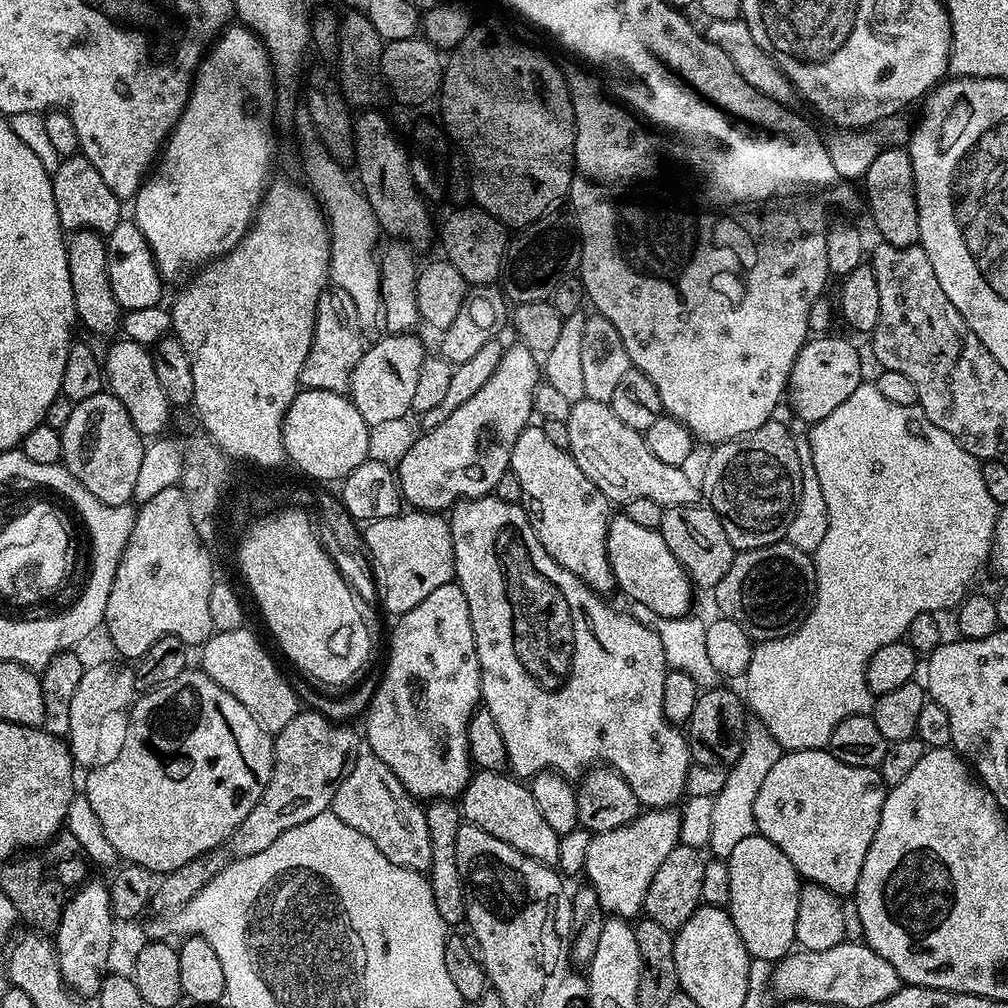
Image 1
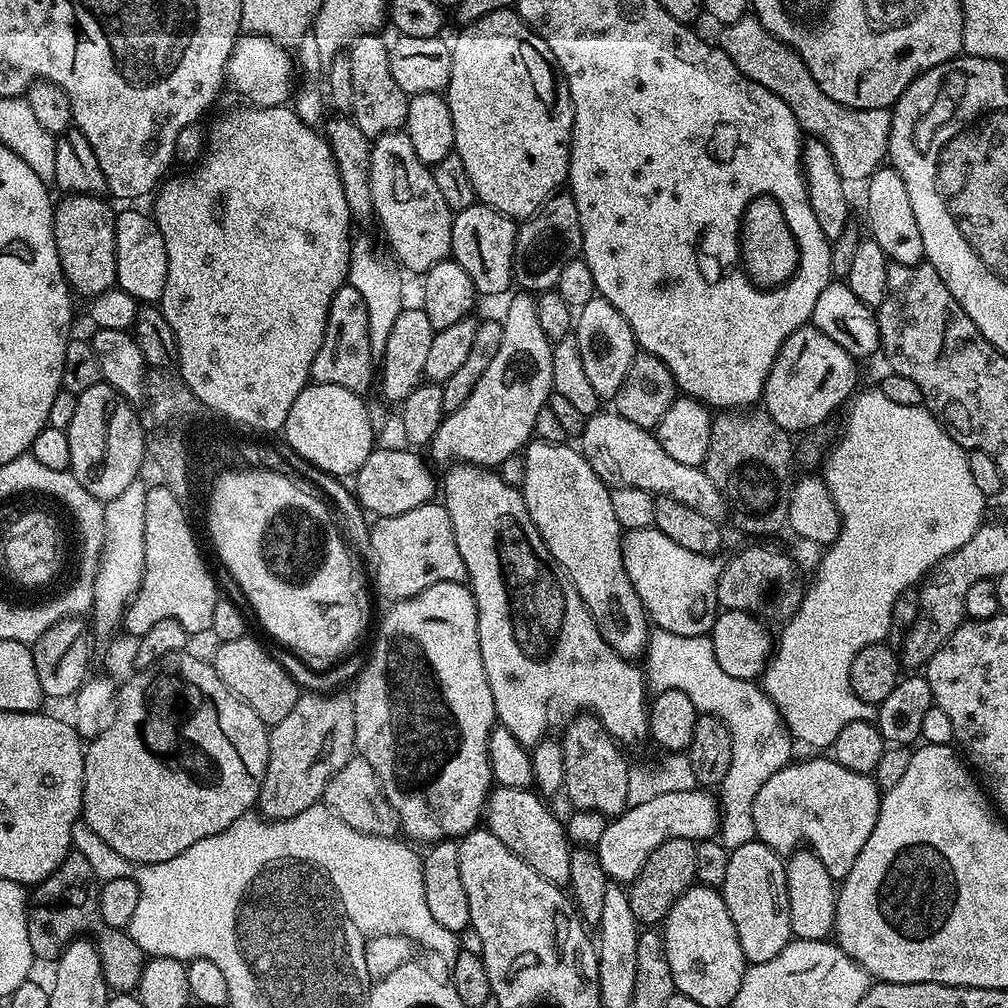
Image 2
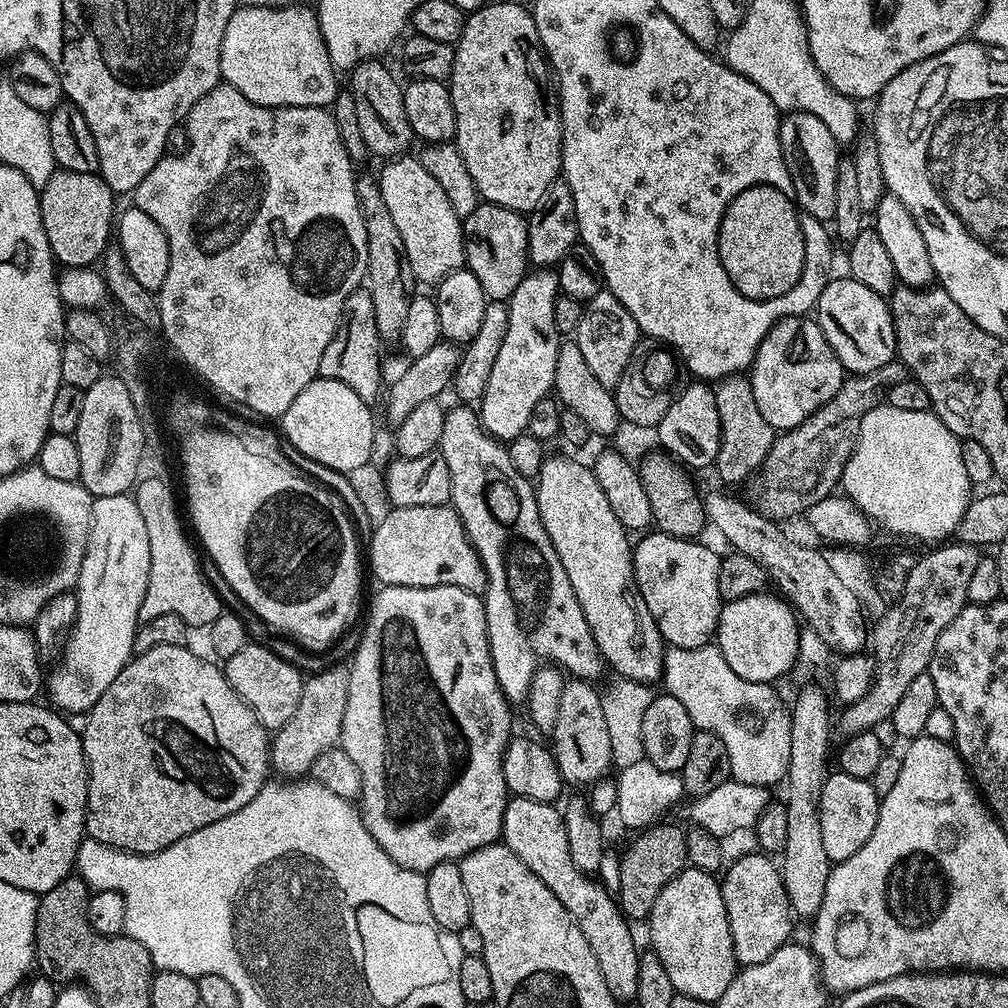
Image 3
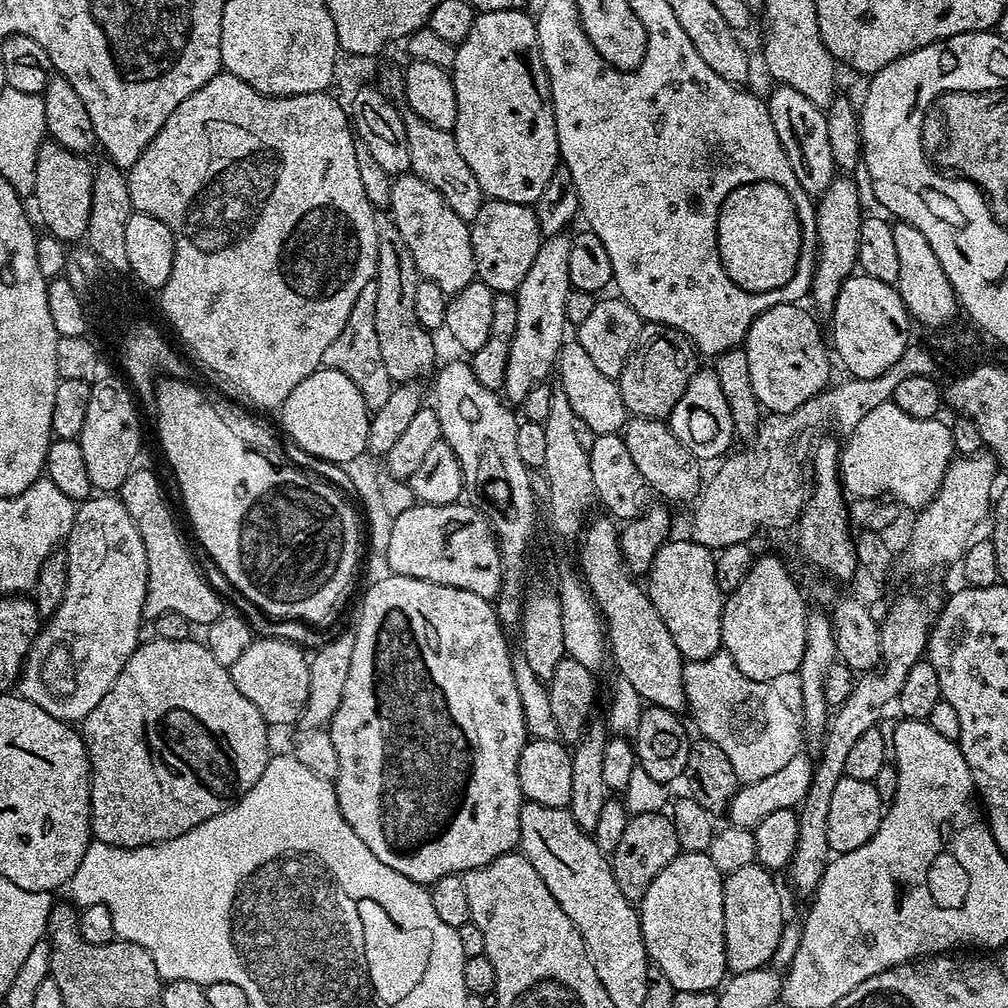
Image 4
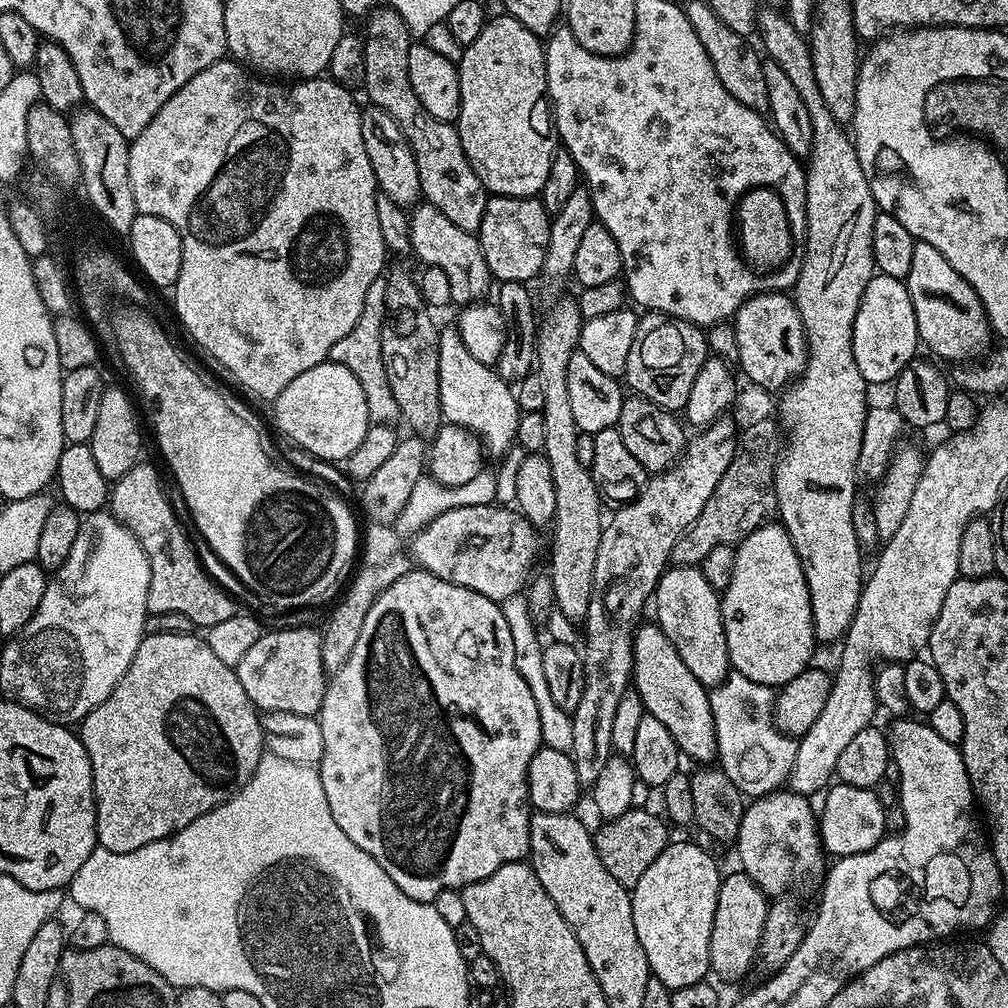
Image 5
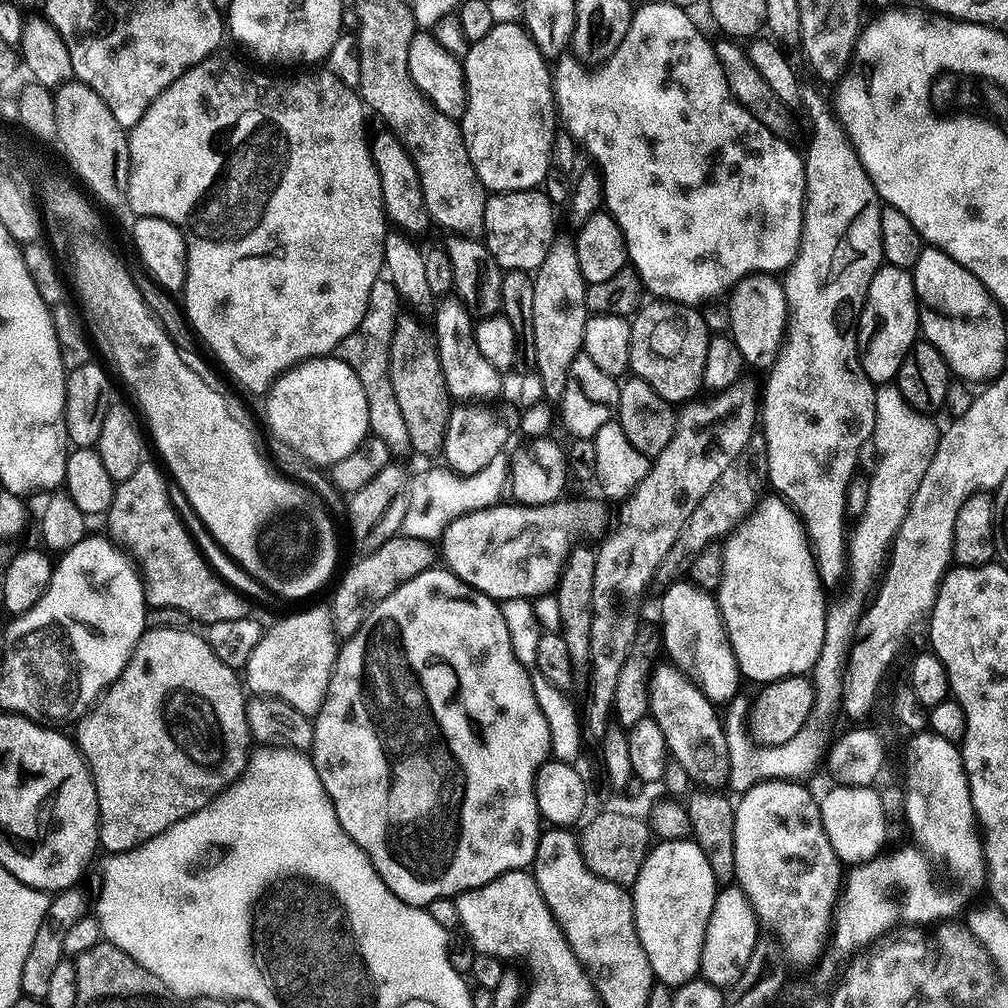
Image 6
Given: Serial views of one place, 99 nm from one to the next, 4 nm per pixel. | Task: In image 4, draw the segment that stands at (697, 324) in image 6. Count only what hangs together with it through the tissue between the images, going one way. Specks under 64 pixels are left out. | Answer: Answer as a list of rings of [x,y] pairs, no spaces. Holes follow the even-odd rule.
[[[645,323],[632,349],[632,357],[618,377],[622,402],[633,417],[664,420],[678,406],[678,398],[682,398],[682,390],[686,390],[686,382],[690,382],[697,367],[698,353],[688,337],[664,324]]]

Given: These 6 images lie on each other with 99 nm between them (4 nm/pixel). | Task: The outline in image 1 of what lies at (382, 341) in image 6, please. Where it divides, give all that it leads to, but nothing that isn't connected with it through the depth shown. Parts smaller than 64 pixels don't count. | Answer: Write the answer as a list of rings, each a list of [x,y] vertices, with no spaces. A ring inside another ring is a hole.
[[[335,286],[325,288],[318,298],[310,354],[306,354],[306,362],[302,362],[301,389],[347,393],[354,374],[354,366],[358,366],[365,347],[366,336],[359,328],[357,307],[354,306],[352,297]]]

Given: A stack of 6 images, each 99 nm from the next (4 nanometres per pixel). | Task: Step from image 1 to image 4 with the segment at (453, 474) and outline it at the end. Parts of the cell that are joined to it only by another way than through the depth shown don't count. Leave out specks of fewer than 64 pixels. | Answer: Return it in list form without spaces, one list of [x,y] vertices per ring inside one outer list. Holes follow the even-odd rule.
[[[568,234],[541,239],[538,254],[534,254],[534,262],[530,270],[526,270],[526,278],[522,278],[515,290],[518,330],[514,332],[510,362],[506,362],[506,378],[502,389],[509,401],[524,400],[535,384],[547,381],[548,375],[553,375],[556,360],[560,357],[560,348],[566,339],[564,328],[568,324],[566,298],[573,289],[570,282],[571,241],[572,236]]]

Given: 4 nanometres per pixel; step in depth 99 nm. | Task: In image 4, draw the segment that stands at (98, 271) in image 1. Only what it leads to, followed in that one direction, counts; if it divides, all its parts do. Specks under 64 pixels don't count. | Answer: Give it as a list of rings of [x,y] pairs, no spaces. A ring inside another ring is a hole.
[[[46,142],[38,150],[38,170],[34,174],[32,196],[47,231],[65,242],[80,242],[88,235],[90,206],[94,190],[94,164],[87,155],[66,150],[66,146]]]

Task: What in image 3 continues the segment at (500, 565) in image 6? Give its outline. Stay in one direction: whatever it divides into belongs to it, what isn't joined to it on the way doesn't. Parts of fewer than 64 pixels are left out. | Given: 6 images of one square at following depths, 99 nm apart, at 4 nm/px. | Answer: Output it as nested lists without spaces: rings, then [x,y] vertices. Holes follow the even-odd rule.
[[[439,504],[438,506],[406,506],[405,508],[392,508],[386,514],[381,525],[373,527],[370,537],[368,552],[366,548],[366,560],[372,563],[372,572],[381,581],[384,586],[414,586],[415,588],[429,588],[430,586],[458,586],[462,590],[466,590],[470,594],[478,597],[483,597],[484,592],[488,589],[488,579],[484,573],[482,562],[478,558],[478,554],[474,550],[474,546],[468,541],[468,535],[464,533],[464,527],[460,521],[460,516],[448,504]]]

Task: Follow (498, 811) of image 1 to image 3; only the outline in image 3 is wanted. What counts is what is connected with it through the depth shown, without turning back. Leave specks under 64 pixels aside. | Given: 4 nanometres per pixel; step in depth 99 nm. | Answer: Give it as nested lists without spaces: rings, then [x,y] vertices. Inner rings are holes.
[[[512,796],[504,811],[504,831],[502,843],[546,886],[550,886],[550,894],[566,906],[570,918],[586,934],[586,942],[590,942],[590,950],[594,950],[594,958],[598,958],[598,967],[602,970],[602,978],[606,978],[606,986],[610,986],[610,994],[618,1002],[635,1001],[638,990],[638,962],[641,949],[636,948],[636,940],[632,937],[630,921],[620,911],[617,899],[604,889],[603,884],[589,878],[578,870],[574,858],[570,858],[570,842],[566,842],[566,826],[561,809],[555,803],[543,804],[537,800],[527,800],[521,796]]]

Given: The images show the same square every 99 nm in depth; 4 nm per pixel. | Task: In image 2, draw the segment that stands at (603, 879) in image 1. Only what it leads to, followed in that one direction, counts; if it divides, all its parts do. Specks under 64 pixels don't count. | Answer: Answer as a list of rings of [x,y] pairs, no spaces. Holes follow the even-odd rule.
[[[682,790],[681,793],[660,794],[656,798],[651,798],[650,802],[642,805],[634,805],[625,808],[621,816],[609,819],[602,833],[601,840],[594,847],[598,859],[602,862],[602,870],[606,870],[609,881],[631,882],[636,879],[636,875],[646,866],[646,860],[662,842],[682,838],[699,842],[701,840],[711,840],[720,831],[720,806],[715,795],[712,796],[708,790]]]

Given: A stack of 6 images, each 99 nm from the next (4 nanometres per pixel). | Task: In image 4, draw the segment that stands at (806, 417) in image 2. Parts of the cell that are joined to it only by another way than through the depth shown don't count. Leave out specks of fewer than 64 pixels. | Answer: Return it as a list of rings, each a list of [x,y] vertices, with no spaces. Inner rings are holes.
[[[799,303],[770,306],[770,310],[754,318],[742,345],[746,354],[746,363],[750,366],[752,393],[755,394],[761,409],[772,414],[790,414],[790,410],[798,410],[798,406],[810,402],[810,398],[814,398],[829,387],[831,381],[828,379],[832,376],[832,364],[828,361],[830,348],[826,343],[825,333],[823,336],[815,318],[800,307],[804,306]]]

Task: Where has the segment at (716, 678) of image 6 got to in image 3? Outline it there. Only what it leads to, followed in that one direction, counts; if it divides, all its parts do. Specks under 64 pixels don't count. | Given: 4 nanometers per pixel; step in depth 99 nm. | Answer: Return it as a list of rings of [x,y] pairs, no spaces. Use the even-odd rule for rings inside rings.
[[[652,530],[641,535],[632,550],[634,578],[642,594],[642,602],[646,602],[646,610],[650,610],[665,645],[673,648],[697,648],[713,643],[716,628],[720,625],[722,601],[718,594],[718,570],[722,556],[714,549],[699,544],[700,542],[696,538],[683,540],[659,530]]]

